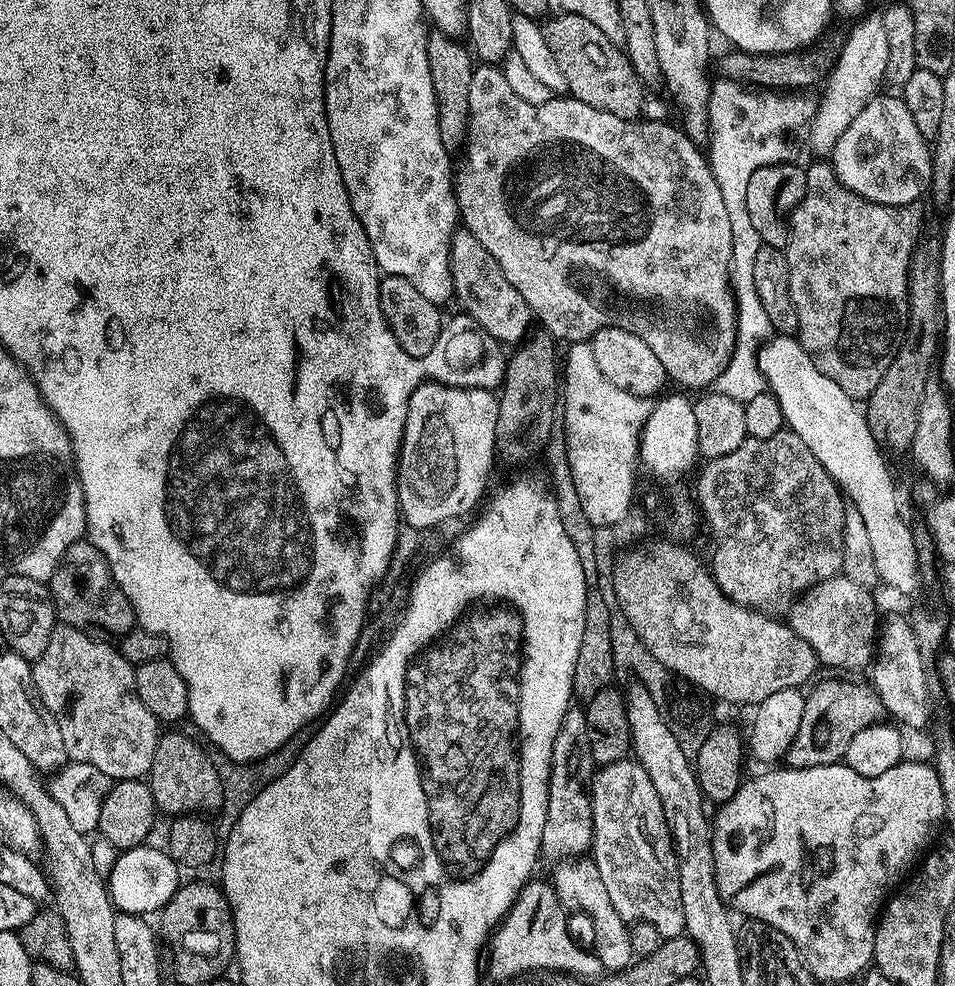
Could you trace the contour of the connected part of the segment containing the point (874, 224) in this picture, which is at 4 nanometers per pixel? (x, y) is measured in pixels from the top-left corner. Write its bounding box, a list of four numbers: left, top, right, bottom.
[783,161,924,402]

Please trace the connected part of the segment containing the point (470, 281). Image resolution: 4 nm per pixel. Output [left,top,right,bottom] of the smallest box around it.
[450,227,534,346]

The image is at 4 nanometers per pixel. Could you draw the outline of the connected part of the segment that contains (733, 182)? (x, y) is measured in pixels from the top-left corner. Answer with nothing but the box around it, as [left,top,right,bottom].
[706,78,812,404]

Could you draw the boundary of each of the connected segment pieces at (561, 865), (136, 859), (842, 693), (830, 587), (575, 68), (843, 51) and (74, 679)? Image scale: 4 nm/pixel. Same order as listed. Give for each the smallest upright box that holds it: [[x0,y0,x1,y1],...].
[[550,858,634,970],[106,846,182,916],[783,678,885,767],[786,574,878,674],[542,12,646,120],[809,15,890,155],[32,622,162,782]]

